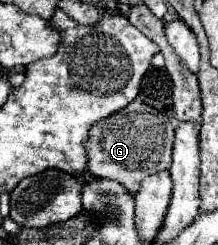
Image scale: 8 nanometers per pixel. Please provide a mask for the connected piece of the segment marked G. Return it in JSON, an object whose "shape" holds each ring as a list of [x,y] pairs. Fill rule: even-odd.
{"shape":[[[139,100],[117,110],[109,118],[93,124],[89,138],[85,140],[87,170],[97,178],[109,178],[125,186],[129,192],[137,192],[145,176],[151,176],[171,164],[173,150],[173,124],[171,118]]]}

